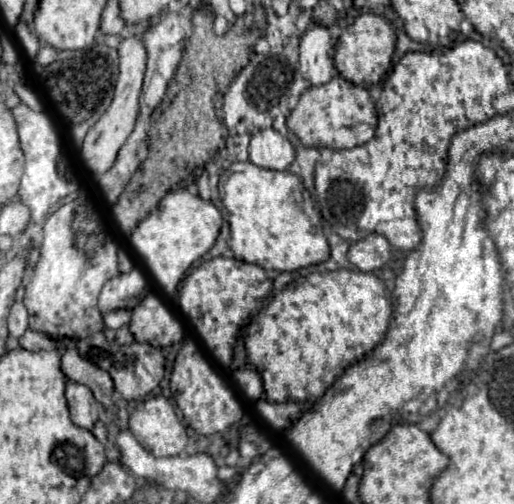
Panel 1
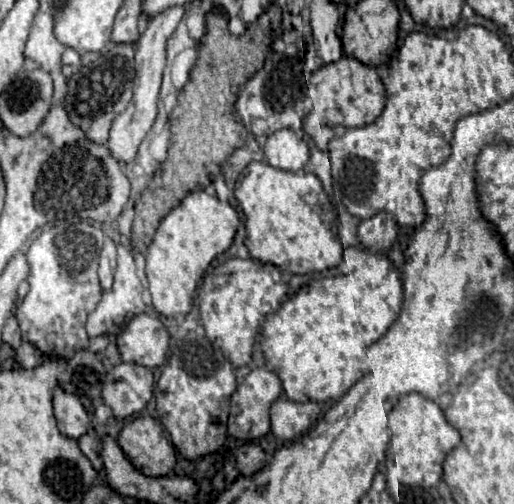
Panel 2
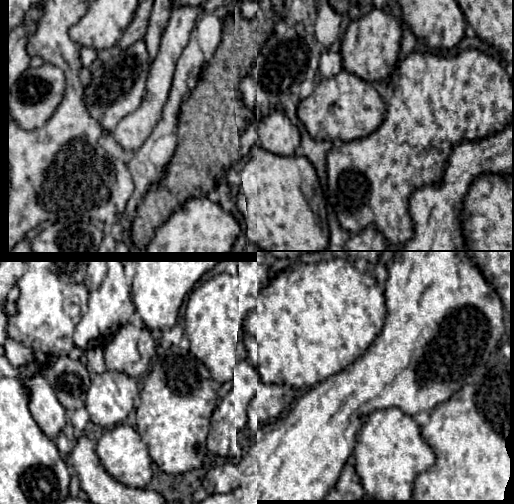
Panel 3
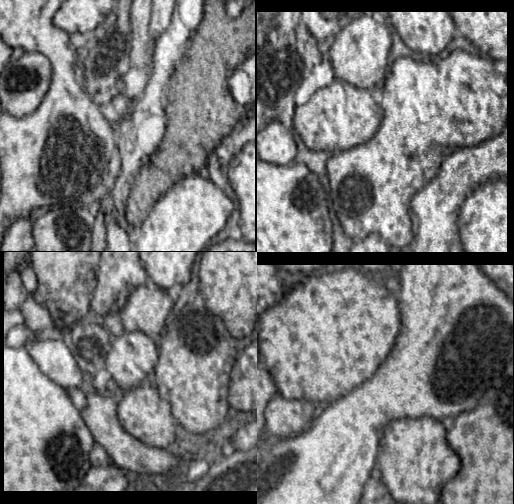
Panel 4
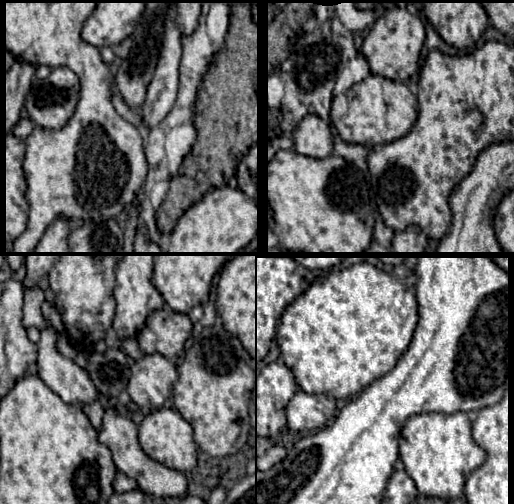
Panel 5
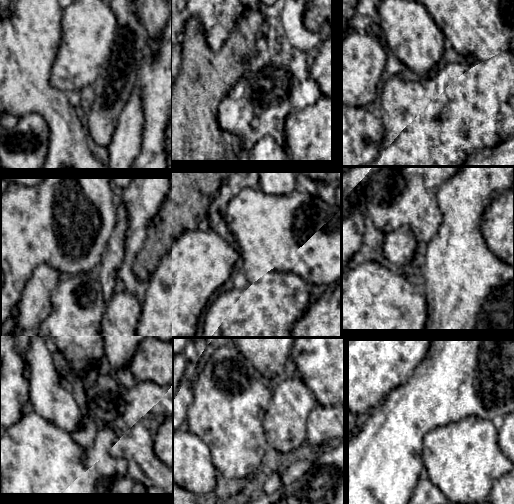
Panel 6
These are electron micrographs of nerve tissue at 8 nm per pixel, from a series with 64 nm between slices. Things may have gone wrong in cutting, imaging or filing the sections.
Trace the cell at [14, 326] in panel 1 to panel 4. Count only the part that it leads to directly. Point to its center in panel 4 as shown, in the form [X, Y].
[15, 295]

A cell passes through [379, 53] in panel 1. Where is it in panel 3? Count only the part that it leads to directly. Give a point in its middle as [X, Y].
[371, 47]

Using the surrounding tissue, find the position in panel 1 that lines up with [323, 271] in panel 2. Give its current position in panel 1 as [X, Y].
[309, 266]

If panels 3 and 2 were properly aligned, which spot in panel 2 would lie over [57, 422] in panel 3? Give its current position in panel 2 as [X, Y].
[77, 415]

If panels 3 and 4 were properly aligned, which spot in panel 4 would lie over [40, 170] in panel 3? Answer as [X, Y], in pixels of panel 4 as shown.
[31, 159]

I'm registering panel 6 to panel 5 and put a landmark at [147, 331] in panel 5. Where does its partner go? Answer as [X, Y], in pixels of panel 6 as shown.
[139, 360]

